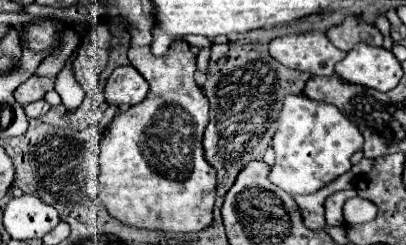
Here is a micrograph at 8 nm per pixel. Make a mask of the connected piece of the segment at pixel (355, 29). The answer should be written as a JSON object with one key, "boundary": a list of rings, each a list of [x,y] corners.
{"boundary":[[[346,16],[344,24],[330,28],[326,36],[336,48],[344,52],[352,50],[358,42],[368,42],[370,46],[382,46],[380,30],[376,26],[360,22],[356,16]]]}

